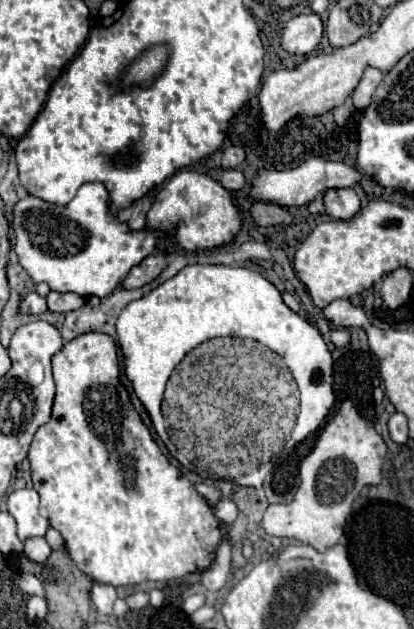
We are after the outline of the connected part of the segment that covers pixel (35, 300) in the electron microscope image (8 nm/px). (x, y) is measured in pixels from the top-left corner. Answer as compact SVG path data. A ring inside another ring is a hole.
M31 292L23 298L23 304L21 304L21 312L27 312L27 314L41 314L41 312L47 312L47 300L41 298L37 292Z

